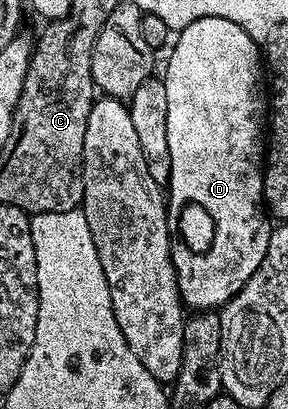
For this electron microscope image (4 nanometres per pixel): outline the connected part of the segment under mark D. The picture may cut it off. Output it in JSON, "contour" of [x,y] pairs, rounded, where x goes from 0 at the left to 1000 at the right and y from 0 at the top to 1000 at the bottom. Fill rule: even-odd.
{"contour":[[[715,42],[712,46],[684,46],[670,56],[656,56],[635,71],[618,73],[608,100],[608,122],[594,130],[594,142],[580,149],[580,188],[573,186],[573,205],[580,210],[580,328],[587,330],[587,379],[594,381],[594,438],[587,445],[587,540],[601,553],[594,565],[594,638],[608,648],[608,680],[622,687],[622,721],[635,729],[639,748],[660,751],[677,760],[747,760],[785,746],[792,731],[809,721],[823,721],[837,711],[837,702],[851,702],[851,692],[878,672],[878,663],[892,663],[906,653],[906,633],[920,633],[920,614],[934,604],[934,584],[941,582],[944,543],[934,538],[931,513],[920,509],[913,482],[913,425],[920,416],[920,352],[913,355],[913,325],[920,335],[920,227],[913,237],[913,169],[920,178],[920,149],[906,137],[906,110],[896,110],[878,93],[868,90],[861,73],[833,61],[826,51],[802,51],[792,42]]]}

